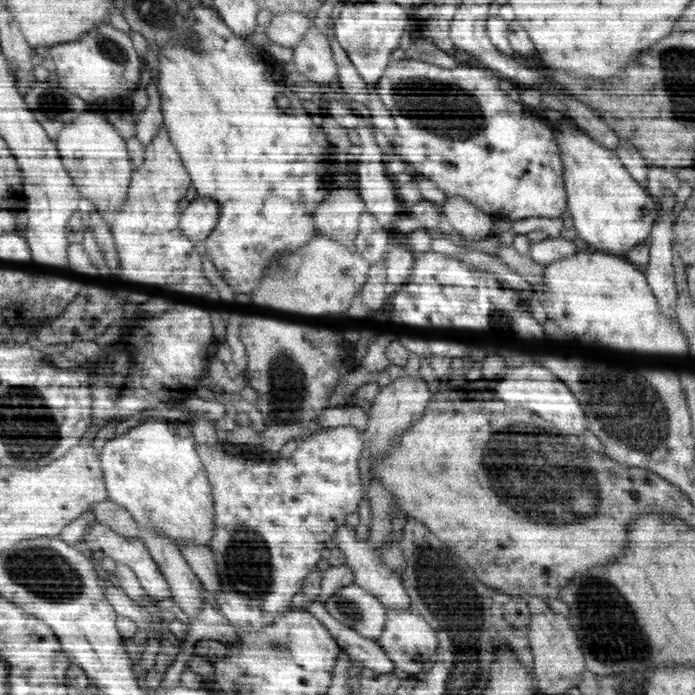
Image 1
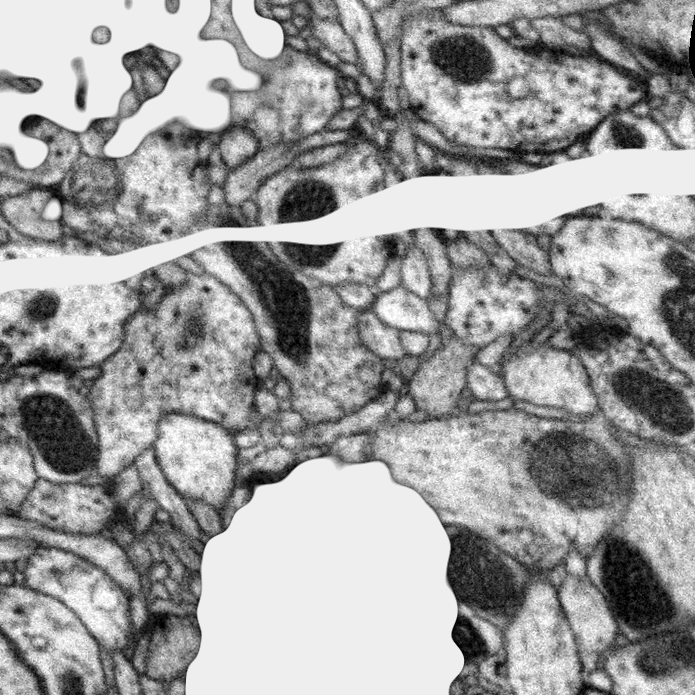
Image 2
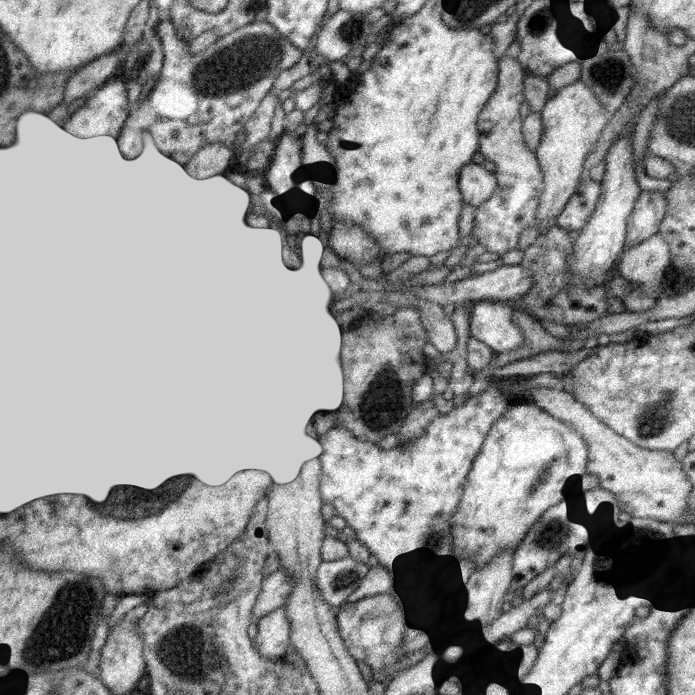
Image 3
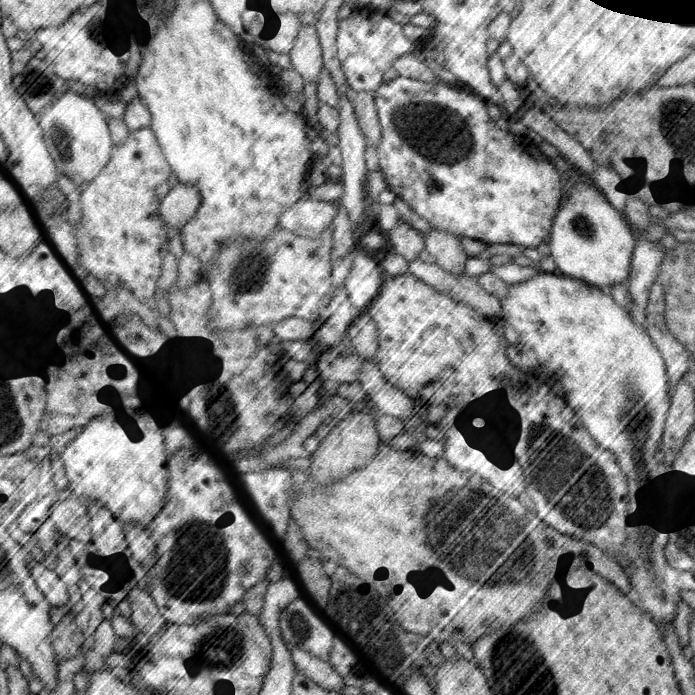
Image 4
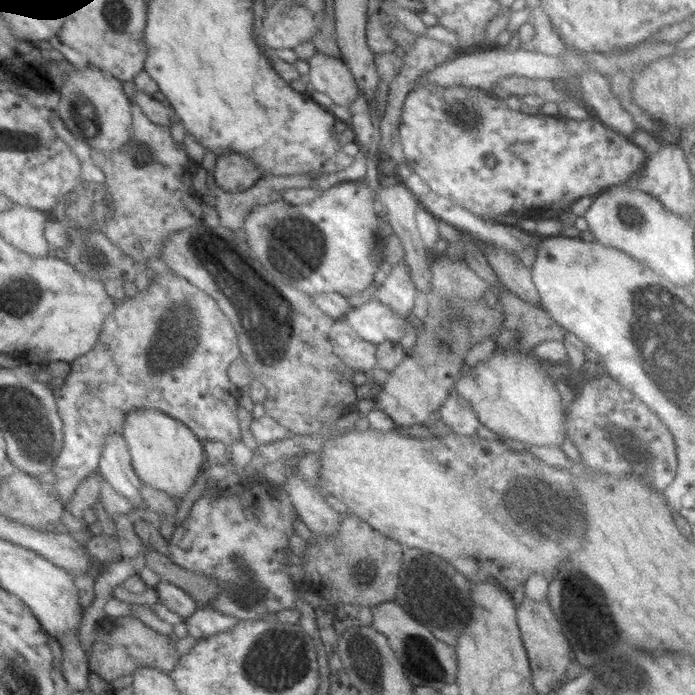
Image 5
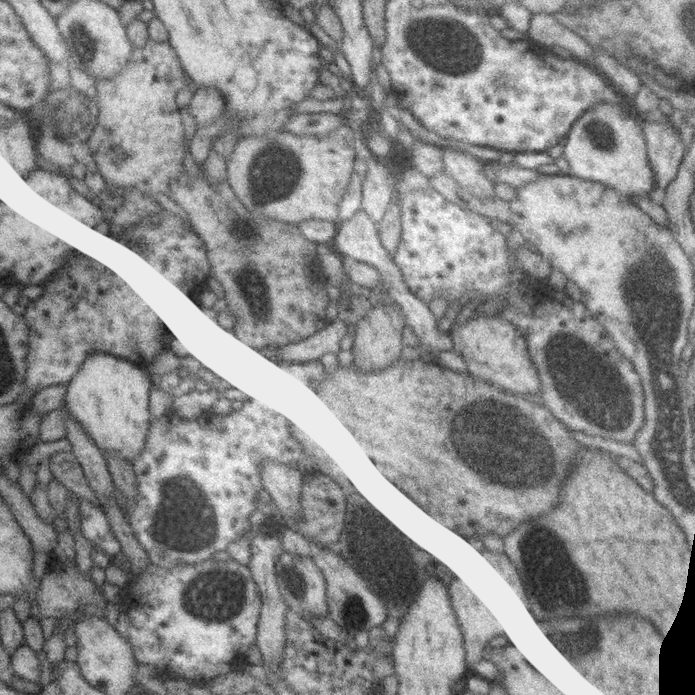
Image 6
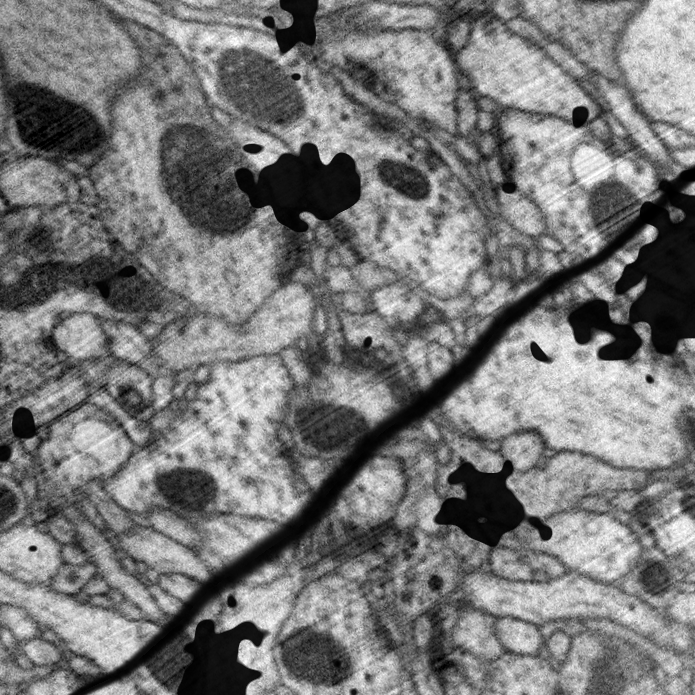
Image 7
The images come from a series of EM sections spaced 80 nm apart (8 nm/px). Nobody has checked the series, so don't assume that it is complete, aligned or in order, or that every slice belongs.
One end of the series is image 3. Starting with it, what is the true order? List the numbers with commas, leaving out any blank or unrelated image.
3, 7, 1, 4, 6, 2, 5

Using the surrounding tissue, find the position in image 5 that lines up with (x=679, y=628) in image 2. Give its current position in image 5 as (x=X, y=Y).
(x=633, y=666)

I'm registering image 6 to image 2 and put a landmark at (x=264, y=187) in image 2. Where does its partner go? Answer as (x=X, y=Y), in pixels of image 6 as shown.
(x=235, y=138)

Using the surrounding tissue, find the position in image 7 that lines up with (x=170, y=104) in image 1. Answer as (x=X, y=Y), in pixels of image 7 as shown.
(x=644, y=462)

